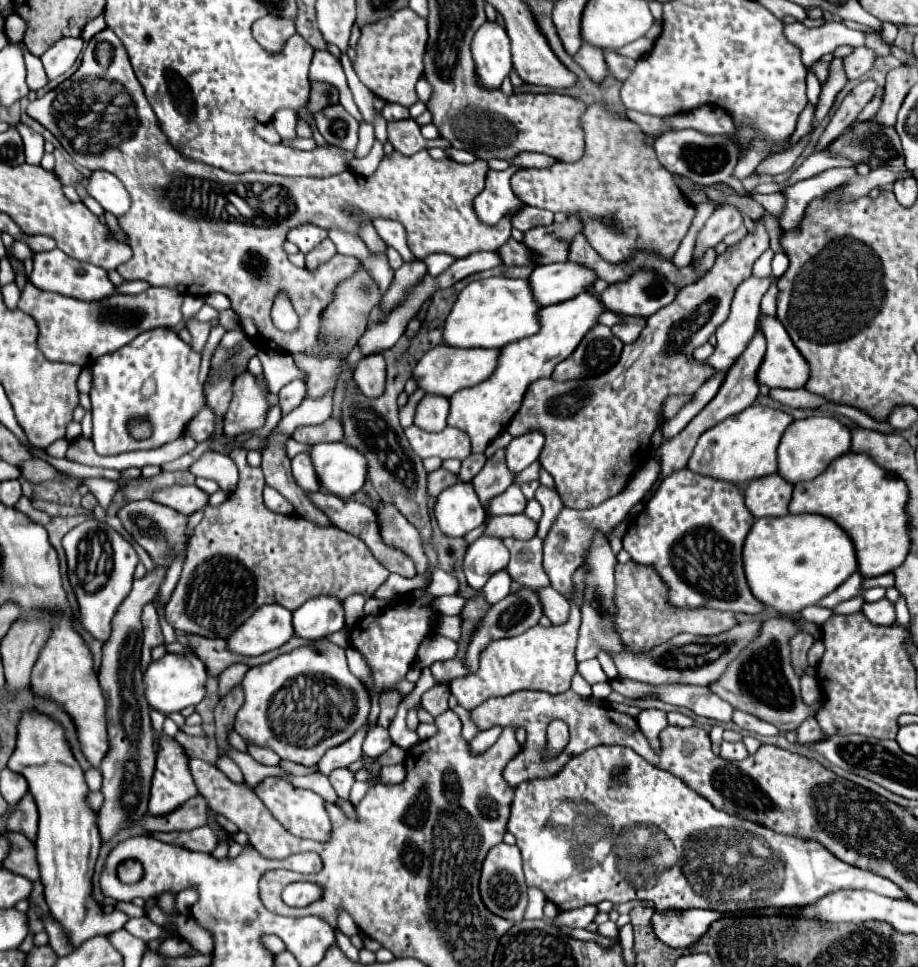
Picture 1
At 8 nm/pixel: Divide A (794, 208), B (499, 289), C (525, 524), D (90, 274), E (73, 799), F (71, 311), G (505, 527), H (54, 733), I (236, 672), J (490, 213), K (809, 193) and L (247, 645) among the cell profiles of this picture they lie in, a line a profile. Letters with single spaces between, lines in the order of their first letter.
A K
B
C G
D
E H
F
I
J
L

